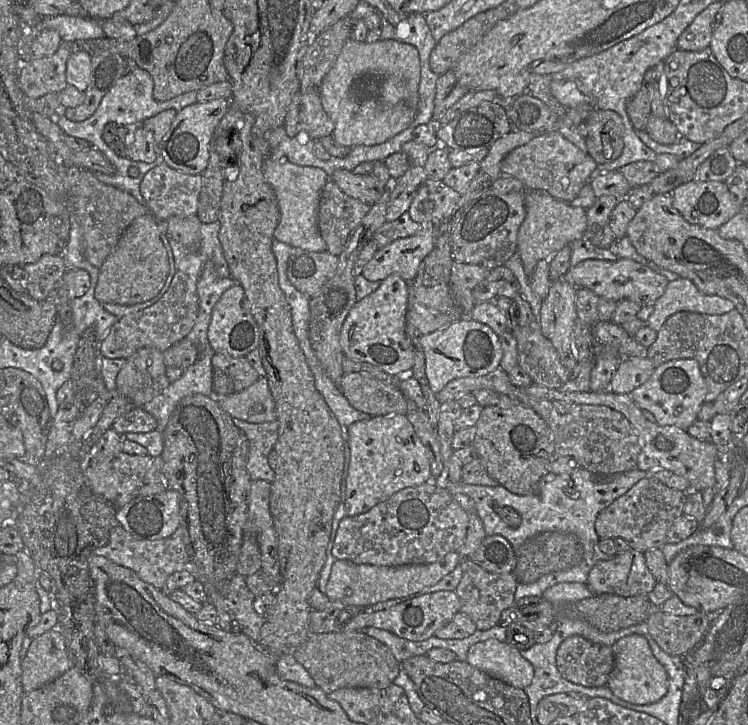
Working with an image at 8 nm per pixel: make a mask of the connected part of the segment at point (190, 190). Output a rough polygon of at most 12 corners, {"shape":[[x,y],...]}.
{"shape":[[162,163],[147,172],[141,193],[166,222],[197,214],[202,175]]}

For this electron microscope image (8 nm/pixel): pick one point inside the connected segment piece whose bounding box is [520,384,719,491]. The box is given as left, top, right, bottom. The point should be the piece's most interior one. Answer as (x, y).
(661, 447)

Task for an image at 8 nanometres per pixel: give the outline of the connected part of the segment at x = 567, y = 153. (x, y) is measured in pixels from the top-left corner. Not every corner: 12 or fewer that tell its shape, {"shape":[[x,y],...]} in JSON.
{"shape":[[558,131],[501,162],[526,190],[571,203],[598,172]]}

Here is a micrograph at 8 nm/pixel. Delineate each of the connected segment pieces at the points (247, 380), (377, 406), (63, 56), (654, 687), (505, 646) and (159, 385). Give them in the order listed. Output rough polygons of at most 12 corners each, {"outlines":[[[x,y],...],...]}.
{"outlines":[[[215,353],[213,370],[233,381],[234,392],[260,378],[246,357]],[[367,372],[344,373],[349,404],[372,416],[404,414],[397,384]],[[62,41],[53,55],[21,63],[27,99],[66,88],[67,60],[79,43]],[[639,634],[612,645],[607,686],[626,702],[658,702],[665,668]],[[506,641],[472,645],[466,662],[524,689],[532,664]],[[163,352],[126,360],[116,391],[141,407],[171,384]]]}

